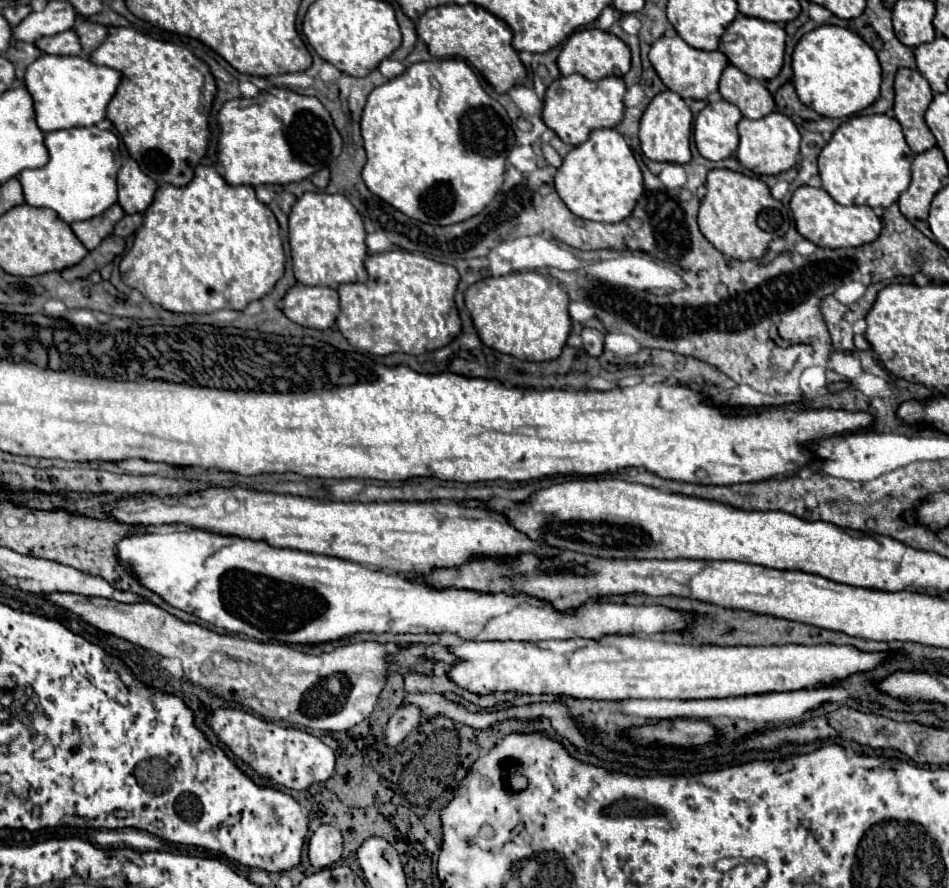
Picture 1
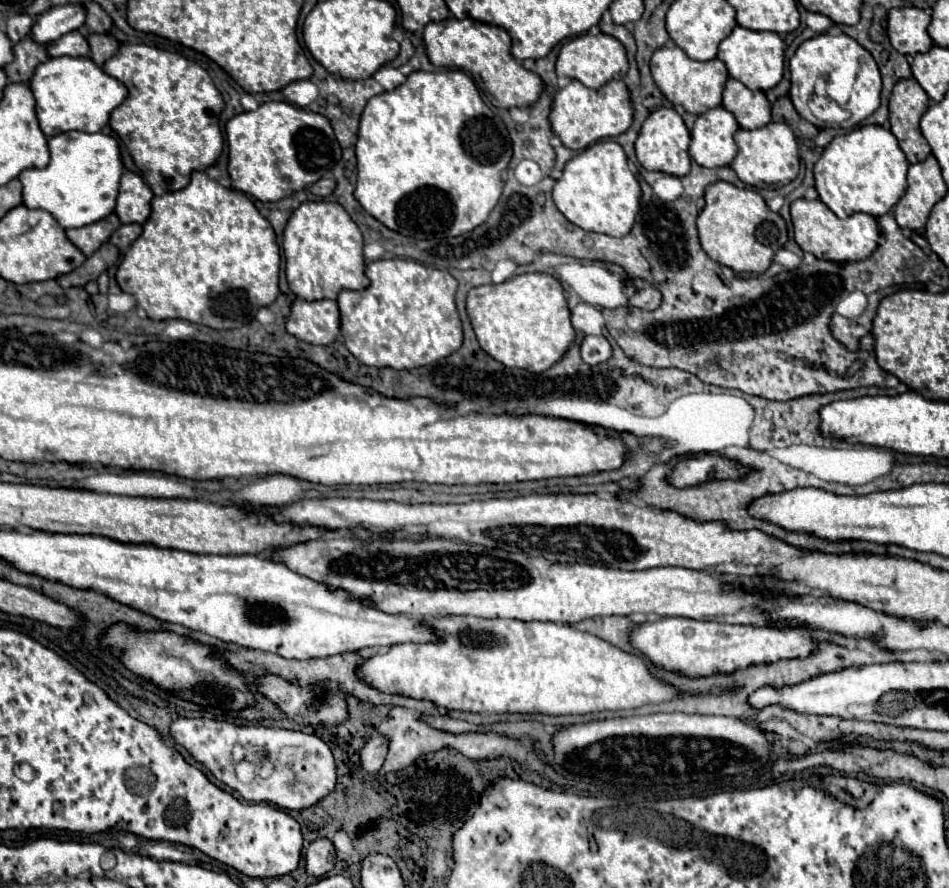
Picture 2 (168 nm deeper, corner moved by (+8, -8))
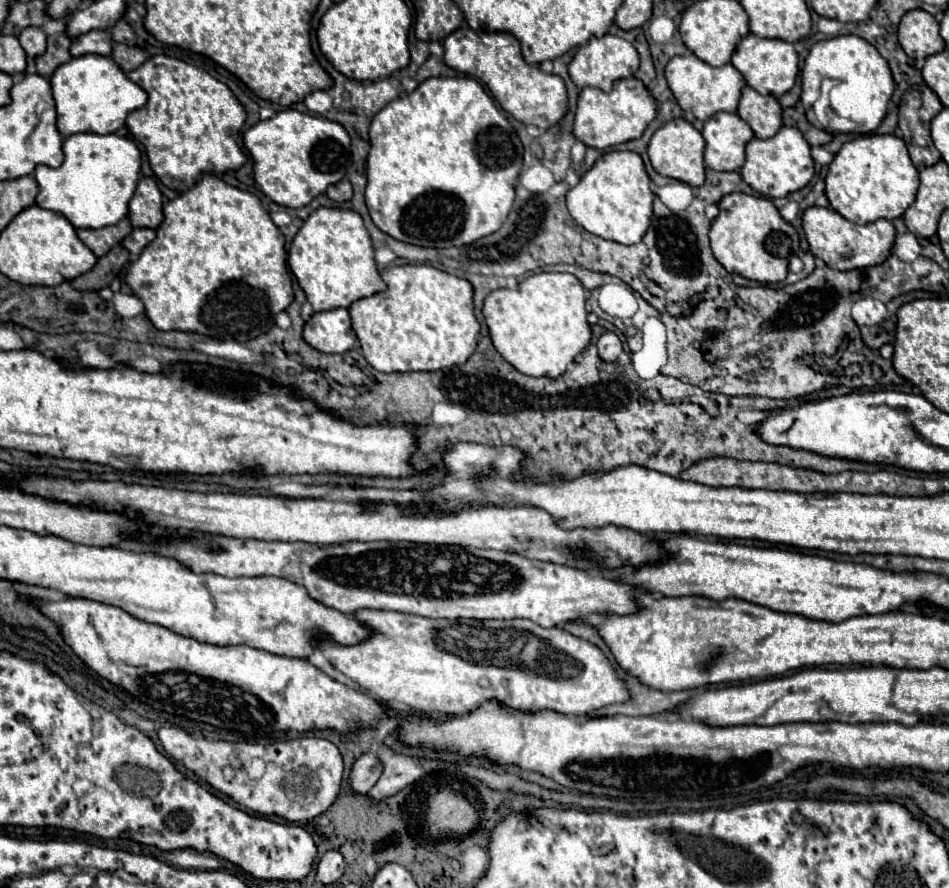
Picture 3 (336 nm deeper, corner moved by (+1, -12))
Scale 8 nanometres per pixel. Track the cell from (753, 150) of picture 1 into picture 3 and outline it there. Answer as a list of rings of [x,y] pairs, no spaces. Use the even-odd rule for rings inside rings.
[[[781,127],[779,133],[771,139],[751,139],[745,147],[747,161],[741,167],[743,181],[757,193],[775,199],[775,197],[787,197],[793,191],[803,189],[815,175],[813,159],[811,159],[811,147],[803,139],[801,131],[797,127]]]

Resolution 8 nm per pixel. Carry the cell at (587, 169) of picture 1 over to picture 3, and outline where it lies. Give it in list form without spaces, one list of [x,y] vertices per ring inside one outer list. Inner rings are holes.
[[[611,151],[595,161],[595,165],[581,177],[581,181],[567,193],[567,209],[571,217],[589,233],[633,245],[643,239],[653,217],[651,179],[645,171],[643,159],[633,151]]]

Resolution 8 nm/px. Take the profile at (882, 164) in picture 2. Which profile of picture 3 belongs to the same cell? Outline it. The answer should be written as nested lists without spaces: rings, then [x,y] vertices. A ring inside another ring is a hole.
[[[865,135],[847,141],[829,165],[827,199],[831,207],[845,219],[865,225],[877,219],[897,219],[915,201],[919,173],[911,165],[907,147],[895,135]]]

